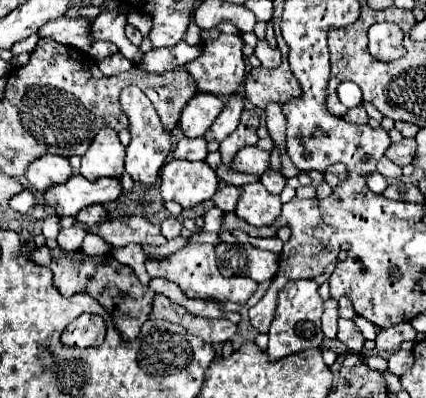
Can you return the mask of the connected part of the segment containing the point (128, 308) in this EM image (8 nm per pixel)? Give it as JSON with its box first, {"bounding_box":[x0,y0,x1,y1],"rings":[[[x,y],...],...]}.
{"bounding_box":[30,248,154,340],"rings":[[[34,248],[30,252],[30,258],[52,270],[54,274],[54,284],[64,296],[72,296],[76,292],[86,292],[92,298],[96,298],[114,318],[114,326],[120,330],[124,340],[132,340],[138,332],[142,322],[148,318],[150,308],[152,308],[152,298],[154,292],[144,286],[134,270],[130,266],[120,264],[112,254],[102,254],[102,256],[88,256],[84,252],[66,252],[62,248]]]}

